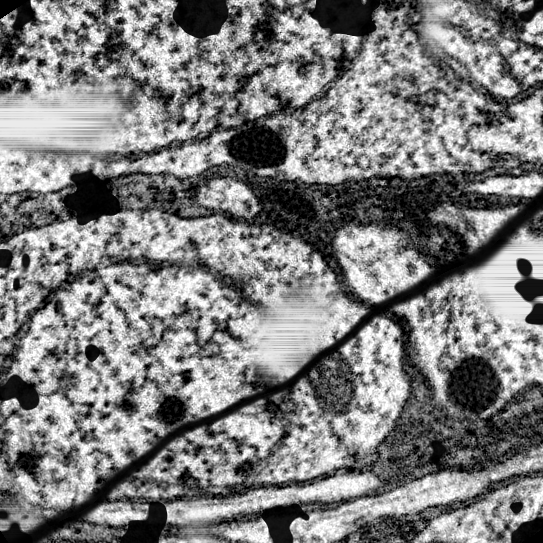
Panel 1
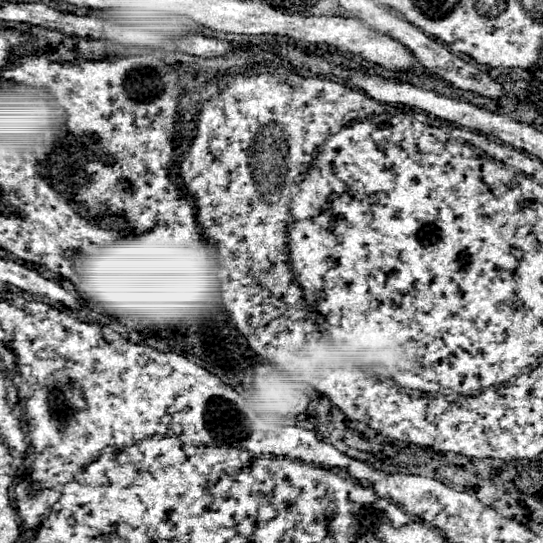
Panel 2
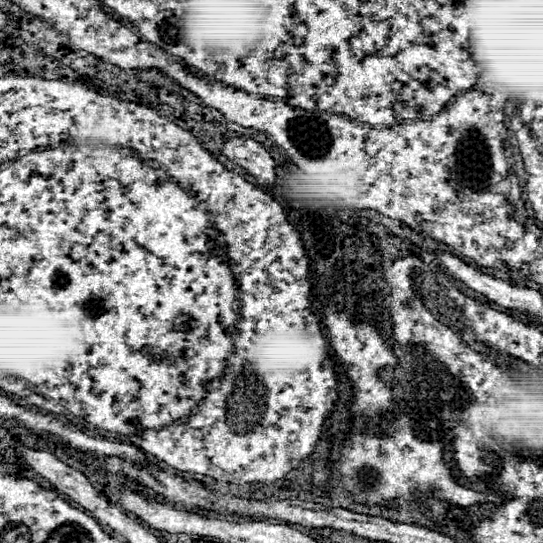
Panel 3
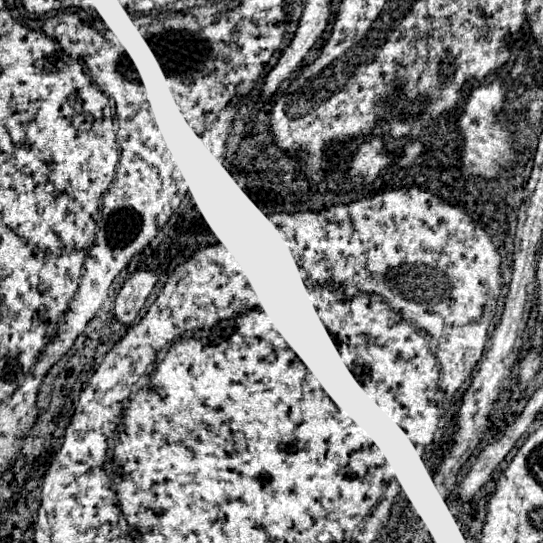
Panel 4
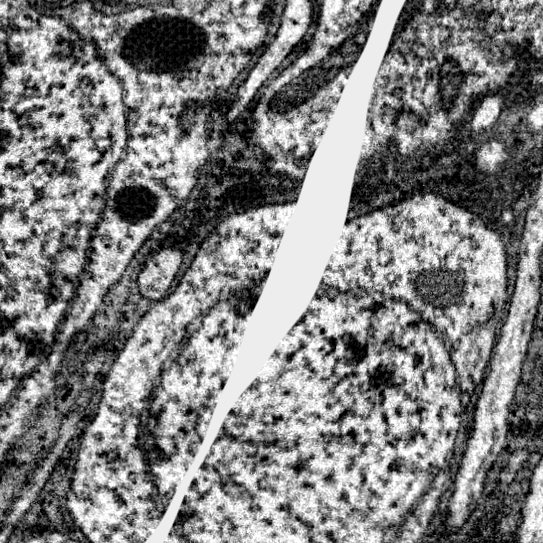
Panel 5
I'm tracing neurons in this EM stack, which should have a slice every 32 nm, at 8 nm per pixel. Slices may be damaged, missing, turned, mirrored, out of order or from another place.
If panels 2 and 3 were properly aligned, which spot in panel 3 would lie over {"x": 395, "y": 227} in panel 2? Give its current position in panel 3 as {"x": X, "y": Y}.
{"x": 126, "y": 318}

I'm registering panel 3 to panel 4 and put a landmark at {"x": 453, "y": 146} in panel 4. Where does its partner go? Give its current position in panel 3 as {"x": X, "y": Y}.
{"x": 379, "y": 433}

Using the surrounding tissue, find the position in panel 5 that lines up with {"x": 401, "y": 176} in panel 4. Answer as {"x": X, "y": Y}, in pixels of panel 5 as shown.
{"x": 416, "y": 184}

